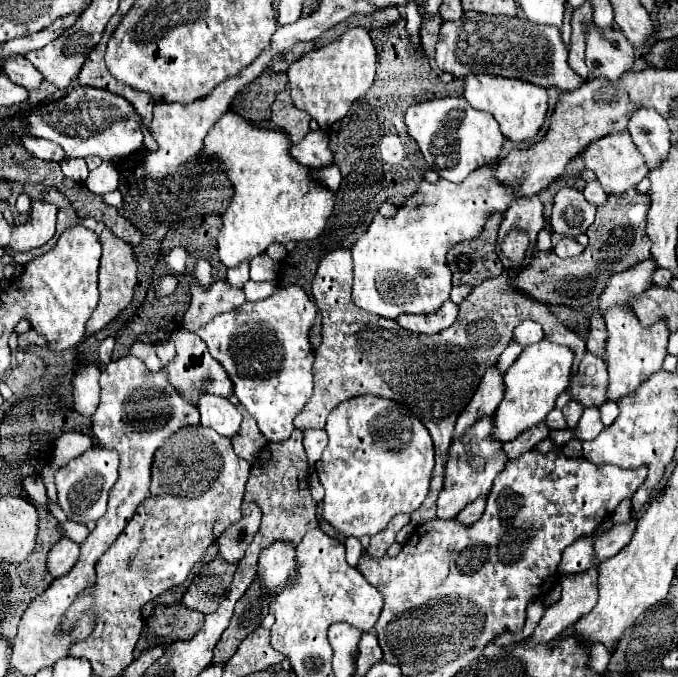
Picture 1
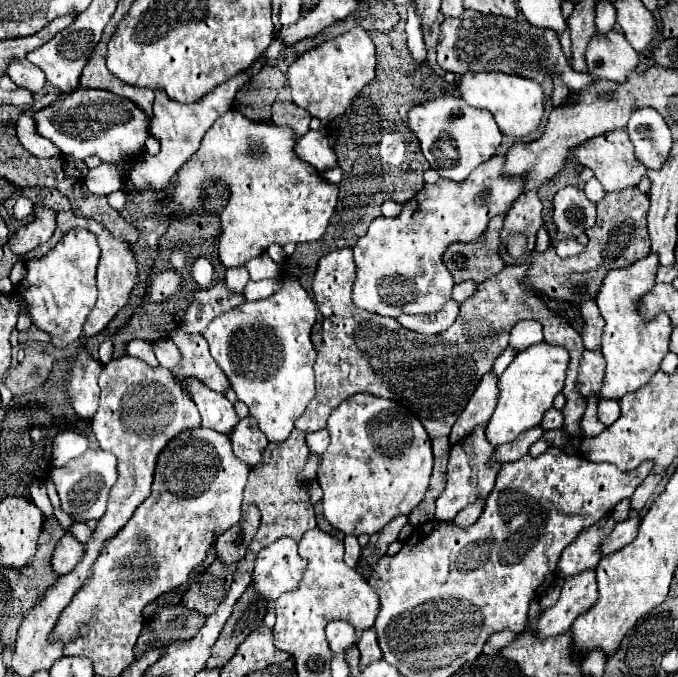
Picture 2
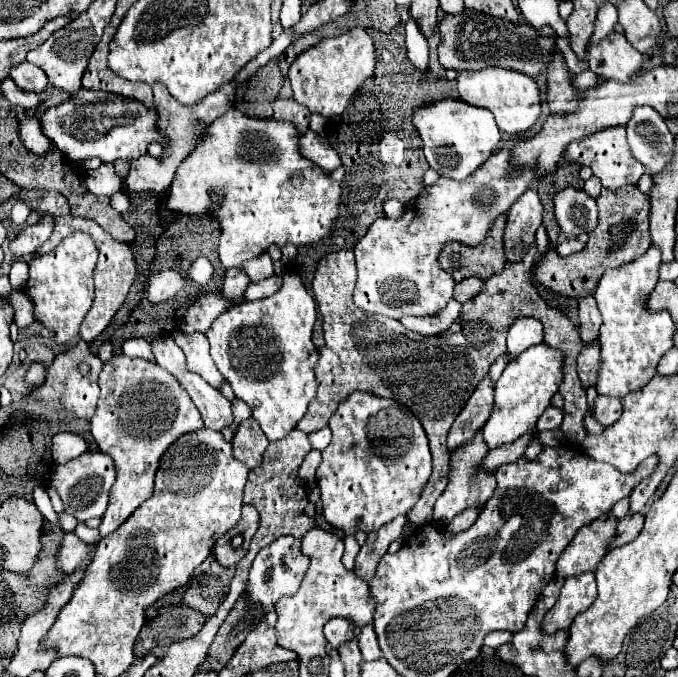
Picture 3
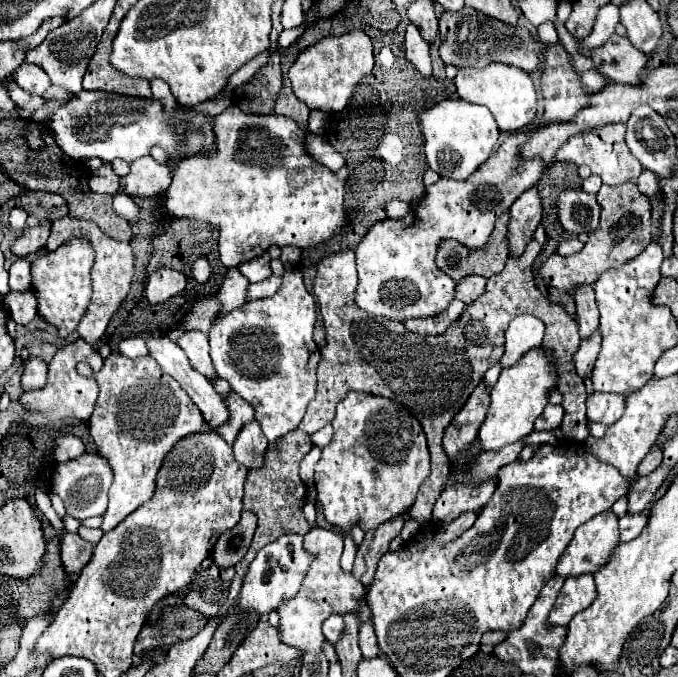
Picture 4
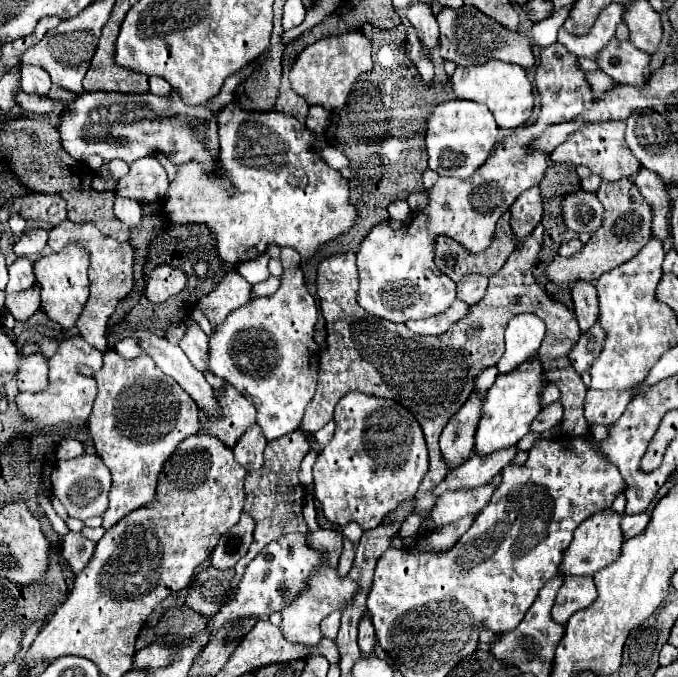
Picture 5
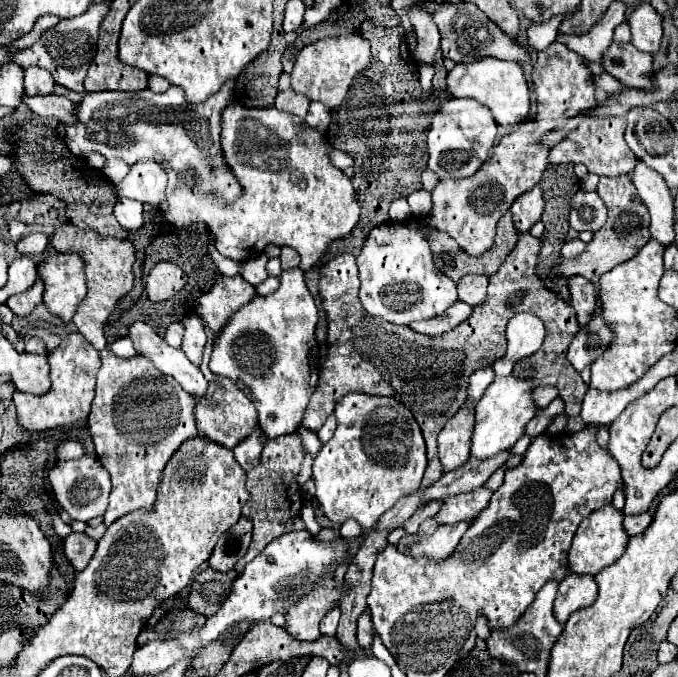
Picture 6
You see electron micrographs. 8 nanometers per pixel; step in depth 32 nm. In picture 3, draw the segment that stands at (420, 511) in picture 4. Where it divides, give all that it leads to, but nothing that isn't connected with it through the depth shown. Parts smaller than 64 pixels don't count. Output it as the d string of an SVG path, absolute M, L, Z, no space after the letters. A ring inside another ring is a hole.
M532 244L532 248L526 252L526 256L520 262L514 262L514 264L508 262L500 274L488 278L480 294L472 298L474 304L466 302L462 306L464 312L460 312L460 320L454 324L454 326L460 326L460 332L446 332L440 336L420 336L404 328L394 318L368 314L356 308L356 304L352 302L356 276L352 276L350 272L328 272L328 264L354 264L352 250L332 252L318 262L316 276L312 282L312 292L314 292L318 310L324 318L325 344L318 349L316 398L310 402L304 418L296 424L296 428L306 434L316 432L328 424L328 418L334 414L336 406L346 396L350 396L352 392L370 392L382 398L394 398L398 404L404 404L420 420L420 424L424 426L428 434L430 452L434 458L432 476L424 488L422 498L412 508L408 518L396 516L392 522L384 524L380 530L370 532L366 544L360 548L354 572L366 582L372 580L378 560L388 552L388 546L400 536L408 520L416 526L432 522L434 502L448 484L450 452L448 448L444 448L444 436L448 434L448 428L460 414L460 408L464 408L464 404L468 402L468 396L472 396L476 384L488 374L494 360L506 352L506 332L514 324L514 320L518 320L520 316L532 316L542 320L544 344L564 350L566 354L564 382L560 386L560 394L564 396L564 422L560 430L564 432L566 440L572 440L578 444L586 438L582 420L588 410L588 402L586 402L586 392L582 390L578 374L576 374L576 358L582 350L582 342L590 346L590 342L598 338L600 312L598 312L594 296L578 300L578 316L580 316L580 334L578 334L570 318L562 314L560 310L550 308L540 298L538 290L534 288L530 274L524 274L528 272L524 268L532 268L534 256L536 256L536 244Z

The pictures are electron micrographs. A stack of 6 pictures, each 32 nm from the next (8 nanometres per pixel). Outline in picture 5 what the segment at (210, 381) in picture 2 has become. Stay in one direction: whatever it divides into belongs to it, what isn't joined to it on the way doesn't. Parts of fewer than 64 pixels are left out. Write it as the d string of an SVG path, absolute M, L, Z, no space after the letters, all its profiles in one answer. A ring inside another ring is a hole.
M190 324L184 338L180 340L180 348L190 358L192 366L200 372L210 372L208 368L208 336L200 330L200 326Z

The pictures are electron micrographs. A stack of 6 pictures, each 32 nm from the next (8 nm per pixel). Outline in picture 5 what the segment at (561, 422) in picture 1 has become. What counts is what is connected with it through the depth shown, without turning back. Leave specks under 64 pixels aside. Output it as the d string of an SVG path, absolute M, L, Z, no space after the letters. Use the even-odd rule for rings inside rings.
M554 402L554 404L548 404L544 406L544 410L540 412L540 416L536 416L536 420L532 422L532 432L544 432L544 430L552 430L554 426L560 424L562 420L562 404L560 402Z

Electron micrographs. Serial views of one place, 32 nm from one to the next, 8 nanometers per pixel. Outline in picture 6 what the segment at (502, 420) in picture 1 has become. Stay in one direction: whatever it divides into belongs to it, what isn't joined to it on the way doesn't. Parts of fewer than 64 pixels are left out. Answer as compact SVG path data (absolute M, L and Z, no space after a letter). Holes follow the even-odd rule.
M522 372L518 376L510 374L504 378L496 378L488 390L484 392L484 396L478 400L476 404L476 426L474 426L474 434L472 434L472 450L470 456L474 458L490 458L502 450L512 448L518 438L524 436L524 428L528 424L528 420L532 420L536 416L538 406L534 404L532 392L534 392L534 384L532 384L532 372Z

